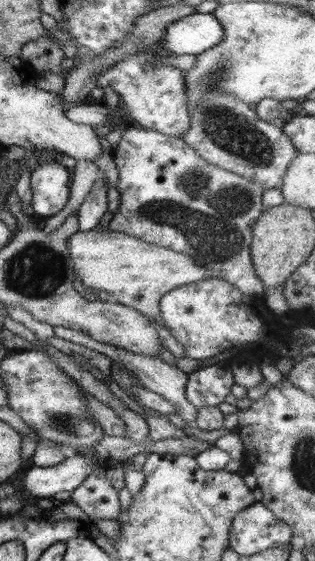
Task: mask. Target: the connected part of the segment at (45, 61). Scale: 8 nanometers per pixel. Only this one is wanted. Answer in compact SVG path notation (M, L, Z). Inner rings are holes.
M47 35L21 46L19 56L41 73L61 72L60 62L65 57L60 42L55 37Z

